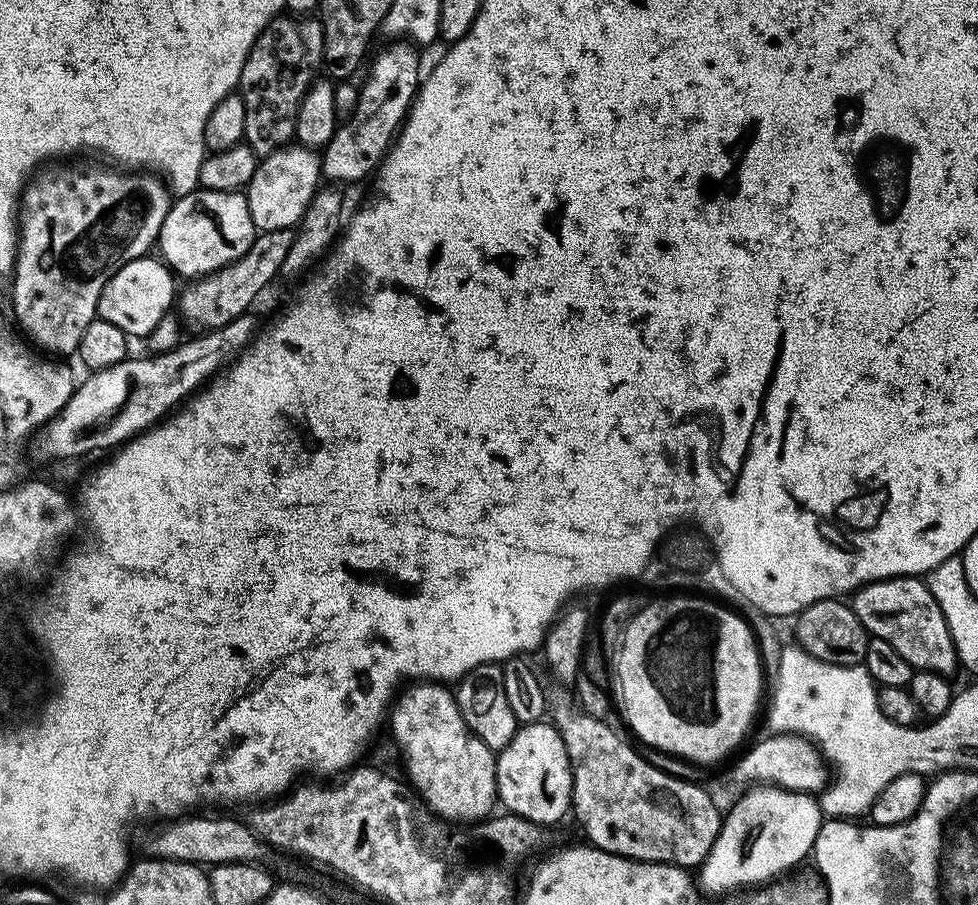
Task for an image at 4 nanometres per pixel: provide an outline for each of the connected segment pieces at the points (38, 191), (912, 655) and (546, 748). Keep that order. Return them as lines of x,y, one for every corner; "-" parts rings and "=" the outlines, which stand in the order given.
68,164
65,168
47,168
40,170
45,170
45,172
37,171
25,183
24,191
18,201
18,247
14,261
14,275
11,277
11,279
13,278
12,308
16,311
17,322
24,327
25,333
23,332
23,335
33,345
39,346
45,353
55,354
60,358
68,358
64,356
70,355
71,352
73,355
79,349
82,334
86,334
86,326
90,326
90,322
97,319
98,298
102,294
106,282
110,282
110,278
114,278
114,274
118,274
118,270
122,270
122,266
126,266
130,261
139,260
142,256
149,255
150,249
148,247
151,244
153,247
159,241
162,222
166,218
170,207
170,199
168,200
170,192
165,183
163,186
160,181
155,180
152,176
122,176
102,168
82,169
78,164
=
897,576
866,584
851,597
850,606
869,637
890,642
890,646
894,646
894,650
898,650
898,654
902,654
902,658
906,658
913,669
936,672
948,678
958,668
956,647
950,638
946,618
942,618
942,610
938,602
934,602
934,594
930,594
923,579
=
541,722
539,724
526,724
520,727
517,727
514,738
510,741
505,748
497,755
496,758
496,795
498,797
499,803
504,803
503,806
509,813
514,815
521,816
524,819
528,819
532,823
541,824
545,826
553,826
564,815
569,815
571,806
572,806
572,767
568,761
568,755
566,754
566,746
564,745
564,740
560,737
559,727
553,726
552,728
548,725
548,722

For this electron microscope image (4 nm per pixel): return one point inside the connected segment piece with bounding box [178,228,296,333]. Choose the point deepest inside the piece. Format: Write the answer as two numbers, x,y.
212,301

